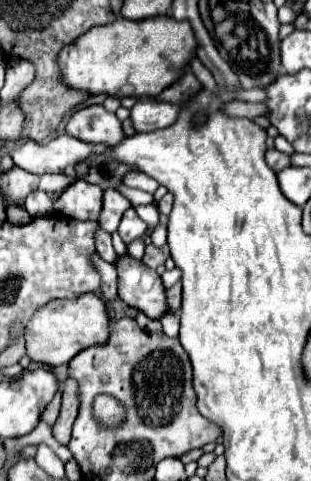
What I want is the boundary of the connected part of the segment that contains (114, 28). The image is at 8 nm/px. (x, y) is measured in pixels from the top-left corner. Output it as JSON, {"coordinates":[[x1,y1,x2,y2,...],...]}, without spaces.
{"coordinates":[[154,16,142,22,132,22,132,20,116,20,114,24,108,26,94,26,80,38,76,38,72,44,64,46,58,54,58,66,60,66,60,80,64,86,72,90,80,90,86,94,108,94,114,98,124,98,124,96,158,96,168,84,174,84,178,76,174,76,174,66,184,68,190,58,196,54,196,38,192,38,192,28,188,22,176,22,174,18,168,16]]}

